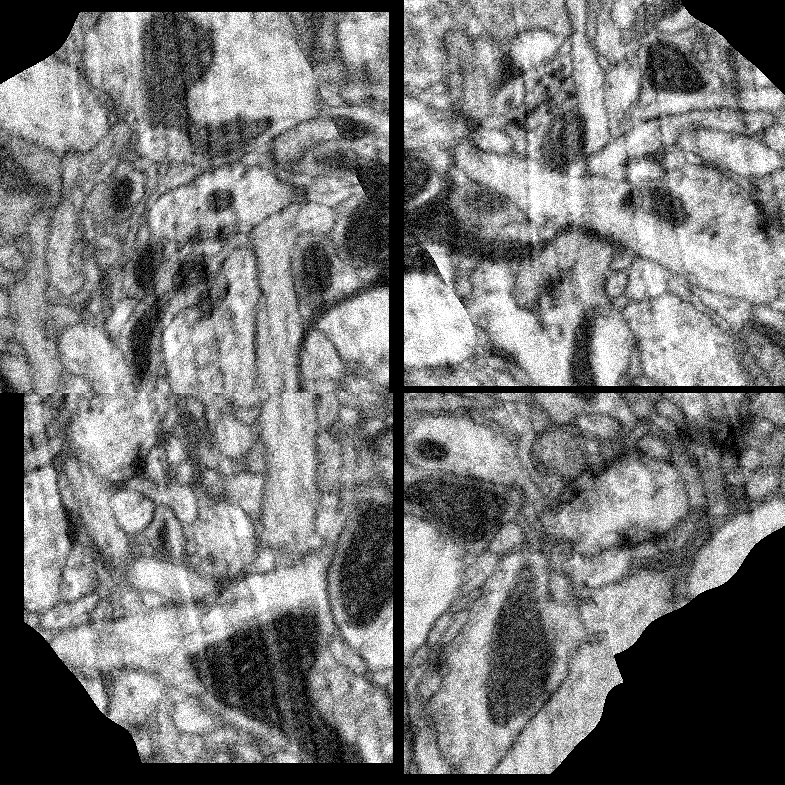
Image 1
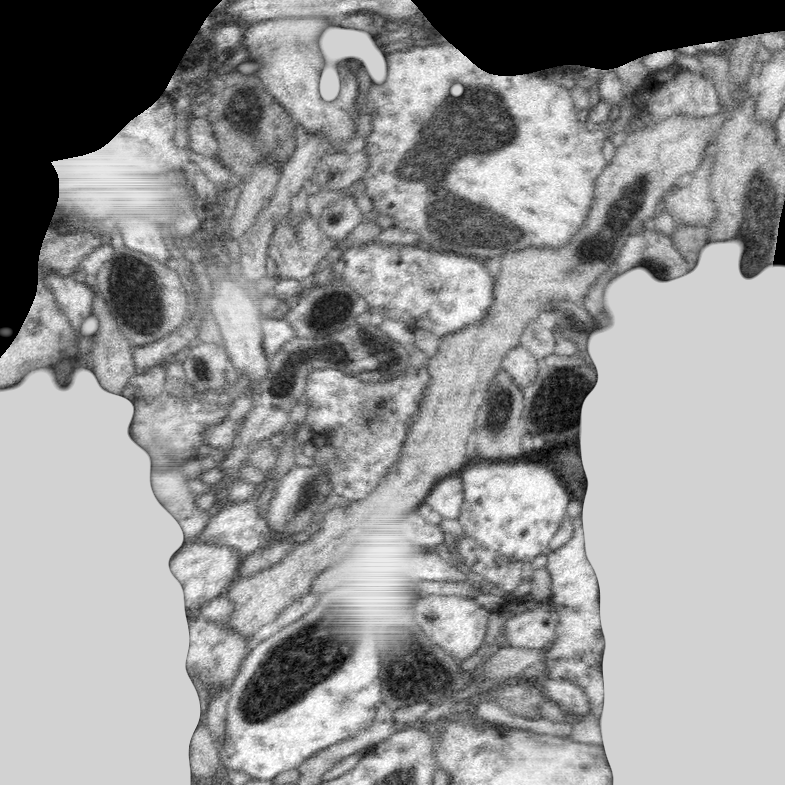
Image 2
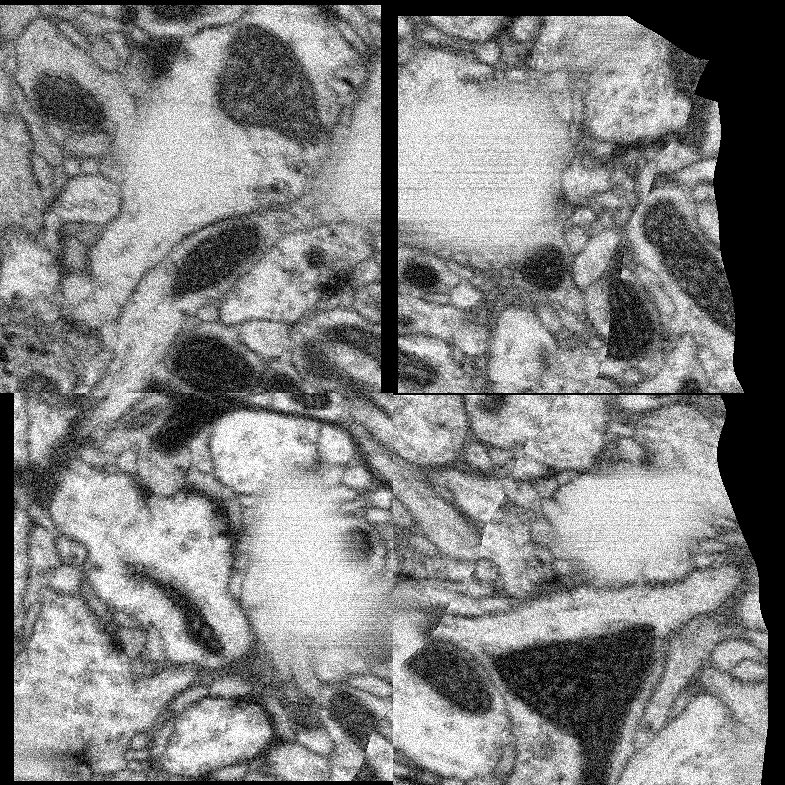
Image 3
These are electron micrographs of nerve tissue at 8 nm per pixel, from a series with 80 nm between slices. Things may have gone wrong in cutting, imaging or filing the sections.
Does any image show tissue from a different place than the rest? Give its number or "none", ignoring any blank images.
none

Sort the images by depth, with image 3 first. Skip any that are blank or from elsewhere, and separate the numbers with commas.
3, 1, 2

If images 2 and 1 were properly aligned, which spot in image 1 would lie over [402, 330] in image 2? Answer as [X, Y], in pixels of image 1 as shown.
[211, 247]

